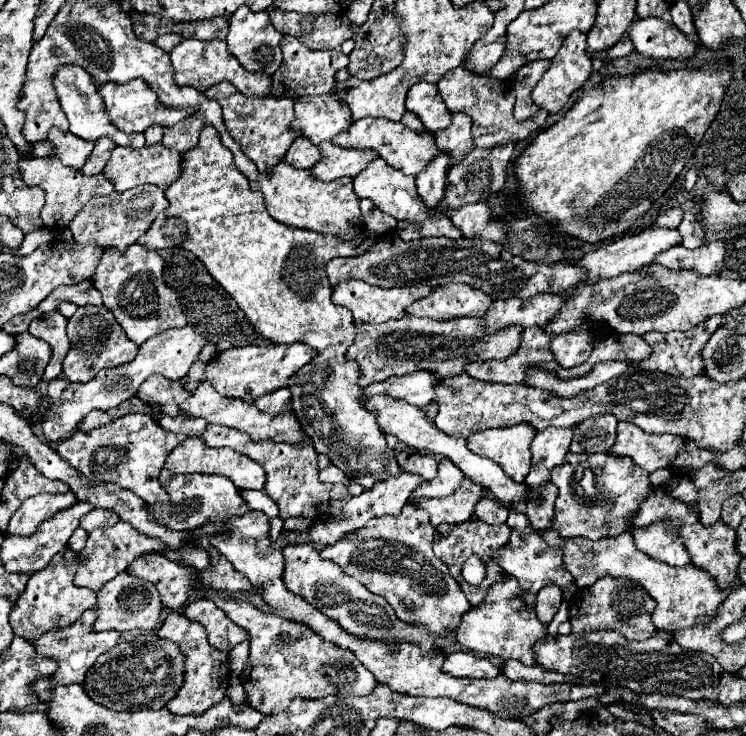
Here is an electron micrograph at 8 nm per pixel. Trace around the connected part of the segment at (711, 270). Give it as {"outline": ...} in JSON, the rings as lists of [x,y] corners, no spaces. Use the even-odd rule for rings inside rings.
{"outline":[[[714,240],[696,250],[676,246],[666,252],[660,252],[654,258],[654,264],[660,264],[672,270],[692,270],[704,276],[720,274],[722,268],[726,268],[726,252],[728,252],[728,244],[724,240]]]}

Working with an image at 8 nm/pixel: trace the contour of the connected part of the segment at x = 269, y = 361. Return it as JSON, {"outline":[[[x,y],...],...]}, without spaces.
{"outline":[[[294,342],[294,344],[276,344],[276,346],[244,346],[244,348],[230,348],[220,352],[212,358],[202,374],[202,382],[210,382],[222,396],[228,398],[242,398],[252,402],[254,398],[268,394],[272,390],[288,386],[288,378],[308,364],[316,352],[308,348],[308,344]]]}

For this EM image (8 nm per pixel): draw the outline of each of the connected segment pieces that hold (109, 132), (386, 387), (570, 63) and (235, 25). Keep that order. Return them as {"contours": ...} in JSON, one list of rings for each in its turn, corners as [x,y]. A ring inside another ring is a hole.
{"contours":[[[[64,64],[64,68],[58,68],[56,70],[56,76],[54,76],[54,82],[52,84],[56,88],[60,106],[62,106],[64,114],[70,120],[70,132],[74,136],[80,136],[80,138],[92,140],[92,142],[98,140],[98,138],[102,138],[102,136],[108,136],[118,146],[130,146],[130,148],[140,148],[144,144],[144,134],[126,134],[126,132],[120,132],[108,120],[108,116],[104,112],[104,104],[102,104],[100,96],[96,94],[96,86],[94,86],[92,78],[88,76],[88,72],[84,72],[84,68],[76,66],[76,64]]],[[[418,370],[408,376],[390,376],[384,382],[370,384],[364,388],[364,398],[374,396],[374,394],[386,394],[392,396],[394,400],[404,400],[414,406],[426,406],[428,402],[436,400],[434,396],[434,378],[426,370]]],[[[572,30],[572,32],[564,38],[564,42],[562,42],[558,54],[552,58],[552,64],[550,64],[548,72],[544,72],[544,76],[540,78],[540,82],[538,82],[536,88],[532,90],[532,100],[534,100],[534,104],[536,104],[538,108],[544,108],[544,110],[552,112],[552,114],[558,112],[558,110],[566,104],[566,100],[570,98],[570,94],[572,94],[574,90],[578,90],[578,88],[588,80],[590,72],[592,72],[592,60],[590,60],[588,54],[586,54],[586,34],[580,32],[580,30]]],[[[240,6],[230,18],[230,32],[226,36],[228,50],[238,58],[238,62],[248,68],[250,72],[264,72],[264,74],[274,74],[276,68],[282,62],[282,52],[280,52],[280,38],[282,34],[274,30],[270,18],[266,12],[252,12],[246,6]]]]}

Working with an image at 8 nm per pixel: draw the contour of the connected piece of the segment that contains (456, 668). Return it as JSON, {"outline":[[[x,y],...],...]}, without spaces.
{"outline":[[[452,652],[444,660],[442,672],[452,676],[466,676],[466,678],[494,678],[500,670],[484,656],[474,656],[470,652]]]}

